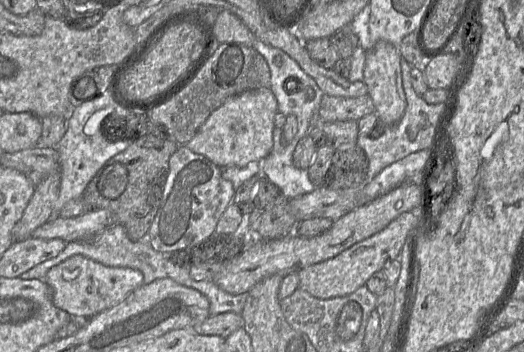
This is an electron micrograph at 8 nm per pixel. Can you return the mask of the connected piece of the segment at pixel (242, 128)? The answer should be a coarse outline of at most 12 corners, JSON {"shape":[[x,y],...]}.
{"shape":[[270,88],[214,110],[185,145],[219,167],[272,151]]}

